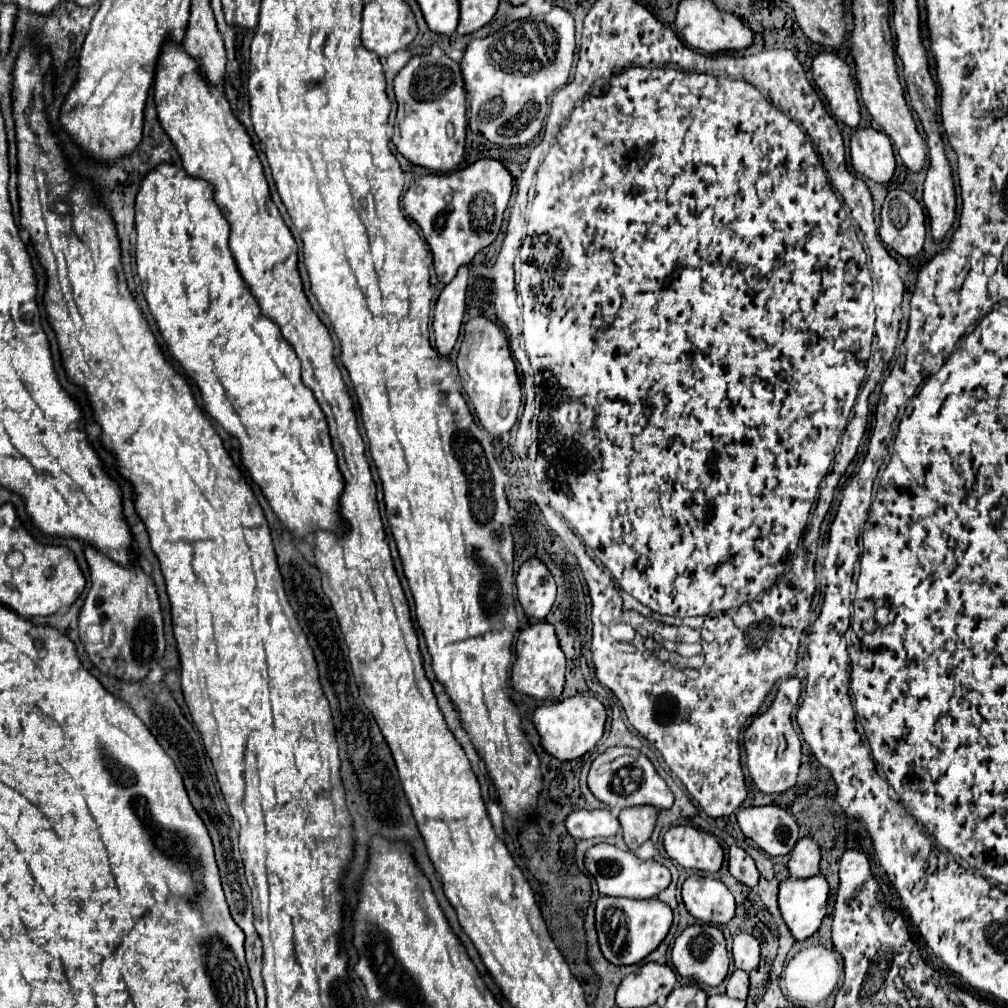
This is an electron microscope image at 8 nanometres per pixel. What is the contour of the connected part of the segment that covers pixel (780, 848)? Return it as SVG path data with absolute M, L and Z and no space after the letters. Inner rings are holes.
M779 806L739 808L737 822L743 834L771 856L789 854L797 842L797 822Z

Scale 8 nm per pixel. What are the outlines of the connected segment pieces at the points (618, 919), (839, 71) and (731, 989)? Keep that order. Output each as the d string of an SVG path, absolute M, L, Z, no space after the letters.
M599 896L595 908L595 920L597 920L599 944L605 958L613 964L637 964L663 942L663 938L671 928L673 912L669 904L661 902L659 898L623 900L623 898Z
M823 50L813 58L813 80L827 98L831 114L849 128L855 128L861 112L849 66L835 52Z
M735 970L727 982L727 996L745 1000L749 994L749 974L745 970Z

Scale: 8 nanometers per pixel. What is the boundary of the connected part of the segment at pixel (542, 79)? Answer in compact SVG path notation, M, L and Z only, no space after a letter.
M553 6L549 14L535 16L531 20L509 22L507 26L503 26L501 30L487 38L471 40L461 60L465 90L469 94L467 120L471 130L483 134L489 142L499 146L521 146L531 142L539 134L543 118L547 116L547 98L555 90L563 88L569 80L573 54L575 54L575 24L573 16L561 6Z

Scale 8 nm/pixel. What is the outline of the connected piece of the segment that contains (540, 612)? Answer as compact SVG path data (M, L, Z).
M537 556L529 558L517 572L517 596L527 616L543 620L557 594L557 584L545 566L545 562Z

